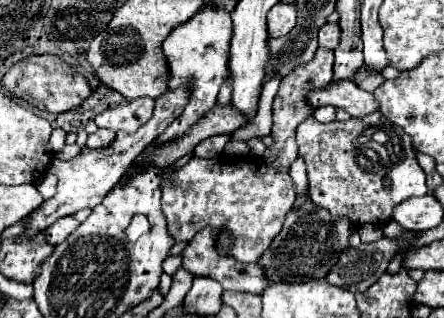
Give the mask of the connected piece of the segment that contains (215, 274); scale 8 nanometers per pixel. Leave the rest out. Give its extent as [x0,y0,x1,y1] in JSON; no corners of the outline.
[182,227,268,293]

